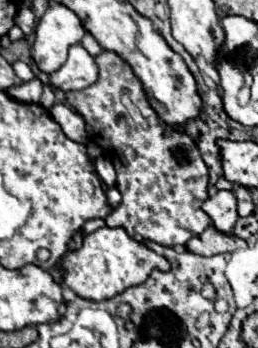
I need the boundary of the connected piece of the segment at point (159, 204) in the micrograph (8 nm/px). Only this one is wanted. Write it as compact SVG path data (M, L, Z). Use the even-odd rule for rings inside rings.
M103 50L95 56L95 62L99 66L97 82L83 90L67 92L67 102L85 120L89 138L117 170L117 190L123 200L105 222L111 228L125 228L135 240L153 240L163 246L185 244L211 224L211 218L201 210L201 204L209 198L209 174L197 144L191 136L179 134L159 122L159 116L151 110L143 94L139 78L123 58ZM125 92L131 104L137 106L141 120L131 118L131 108L125 106Z

